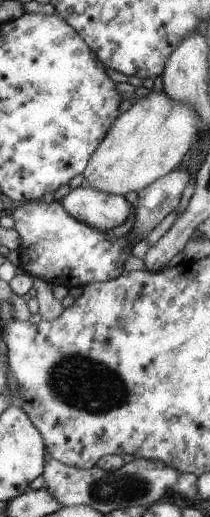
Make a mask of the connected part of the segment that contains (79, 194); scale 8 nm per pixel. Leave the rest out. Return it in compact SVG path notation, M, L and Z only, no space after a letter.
M84 185L71 189L61 203L72 217L100 231L122 226L130 215L131 207L124 196L104 193Z

